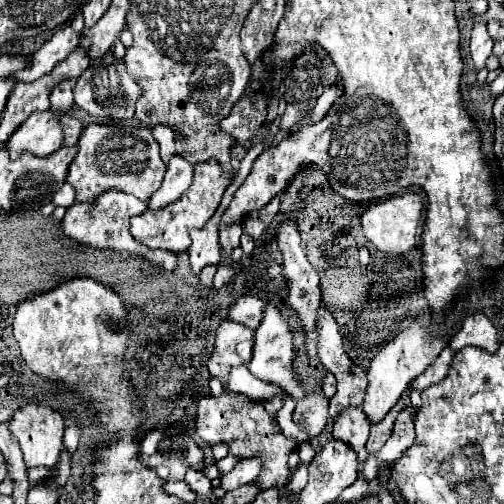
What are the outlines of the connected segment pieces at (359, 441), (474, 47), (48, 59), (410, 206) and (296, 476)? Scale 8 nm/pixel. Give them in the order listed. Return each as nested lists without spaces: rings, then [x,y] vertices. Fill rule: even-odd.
[[[353,406],[351,410],[345,410],[345,414],[337,416],[337,422],[333,422],[333,436],[351,444],[359,456],[359,460],[367,460],[365,442],[369,436],[369,418],[365,418],[365,412],[359,406]]]
[[[475,24],[471,30],[471,60],[477,70],[485,68],[485,60],[493,50],[493,40],[487,34],[485,24]]]
[[[61,26],[53,32],[53,36],[35,52],[29,70],[19,70],[15,74],[17,80],[23,82],[33,82],[45,74],[49,74],[57,62],[65,60],[77,46],[81,40],[81,32],[75,34],[75,30],[71,26]]]
[[[407,192],[401,196],[391,196],[383,202],[371,204],[361,214],[361,226],[367,240],[381,252],[407,254],[415,246],[415,234],[423,216],[423,196],[417,192]]]
[[[299,464],[297,470],[293,472],[293,478],[291,478],[287,490],[289,492],[299,492],[299,490],[305,488],[305,484],[307,484],[307,464]]]

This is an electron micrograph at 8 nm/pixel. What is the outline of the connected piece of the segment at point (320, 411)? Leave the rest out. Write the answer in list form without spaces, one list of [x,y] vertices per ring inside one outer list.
[[[309,392],[303,400],[297,402],[295,412],[293,412],[293,420],[303,420],[307,426],[307,432],[311,438],[317,438],[325,424],[327,424],[327,398],[323,396],[323,392]]]

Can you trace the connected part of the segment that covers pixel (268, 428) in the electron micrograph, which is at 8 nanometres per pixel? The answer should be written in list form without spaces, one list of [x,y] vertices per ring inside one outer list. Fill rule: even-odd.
[[[223,390],[219,396],[213,394],[199,396],[195,426],[197,426],[197,436],[213,444],[225,442],[225,426],[229,426],[229,430],[233,430],[233,434],[229,434],[229,444],[227,444],[229,454],[237,458],[261,458],[261,474],[257,476],[255,484],[261,490],[271,486],[287,486],[291,478],[287,458],[293,450],[297,450],[297,440],[287,438],[279,428],[279,424],[275,424],[273,416],[267,414],[263,406],[257,406],[257,402],[249,400],[245,394]]]

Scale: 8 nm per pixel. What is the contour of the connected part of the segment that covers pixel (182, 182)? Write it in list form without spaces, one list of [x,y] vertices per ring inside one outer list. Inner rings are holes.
[[[173,156],[171,162],[167,164],[167,172],[161,188],[149,198],[149,208],[159,210],[161,206],[175,202],[189,188],[191,178],[193,178],[193,166],[185,162],[185,158]]]

